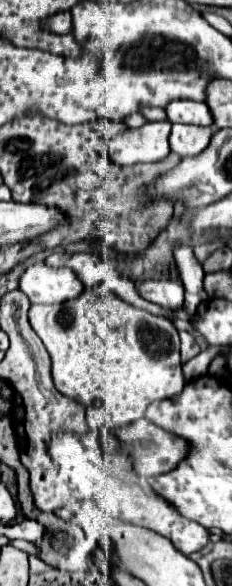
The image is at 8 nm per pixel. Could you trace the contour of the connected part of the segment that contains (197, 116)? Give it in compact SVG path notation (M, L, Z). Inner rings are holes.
M171 100L165 106L169 122L181 122L181 124L197 124L197 126L213 126L211 112L203 102L193 100Z

